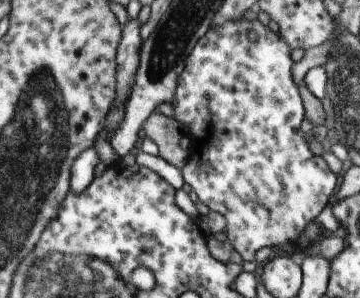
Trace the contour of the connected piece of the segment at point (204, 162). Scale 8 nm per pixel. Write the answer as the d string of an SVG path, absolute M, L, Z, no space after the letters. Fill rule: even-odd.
M240 19L238 22L214 23L212 27L196 42L190 55L185 61L182 73L177 76L175 85L174 101L171 104L176 121L180 122L184 133L190 138L190 146L187 149L188 159L182 166L182 179L190 185L191 190L196 193L196 197L209 210L218 212L225 219L225 228L223 231L236 253L240 255L243 261L254 261L254 253L260 247L276 247L276 245L286 244L286 241L297 241L298 235L308 221L314 220L314 217L324 209L332 195L332 185L336 187L336 177L326 165L321 157L314 157L310 149L306 147L305 139L302 139L300 133L300 121L302 121L302 104L294 80L291 78L292 61L288 57L288 44L282 41L276 33L272 33L268 27L260 25L258 21L247 21Z

